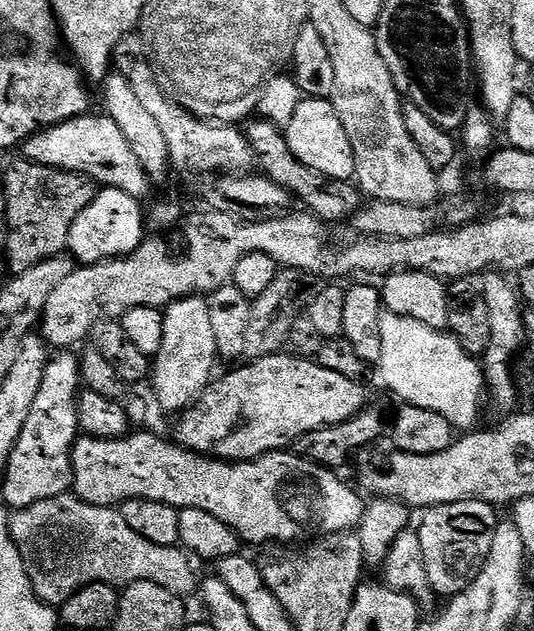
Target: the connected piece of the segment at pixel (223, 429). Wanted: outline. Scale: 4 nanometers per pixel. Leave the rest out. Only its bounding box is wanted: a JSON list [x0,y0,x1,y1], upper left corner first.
[174,353,368,463]

